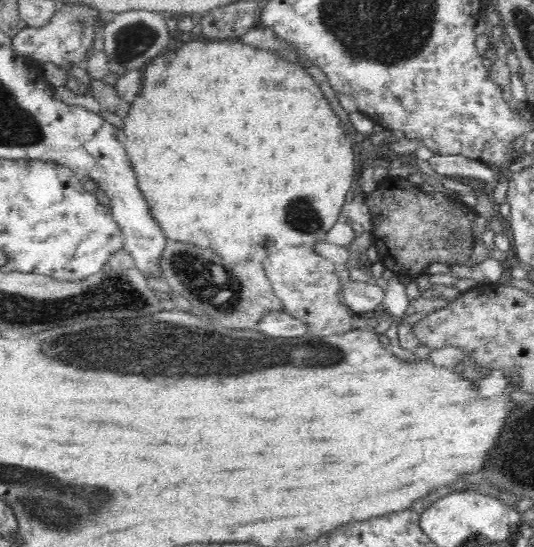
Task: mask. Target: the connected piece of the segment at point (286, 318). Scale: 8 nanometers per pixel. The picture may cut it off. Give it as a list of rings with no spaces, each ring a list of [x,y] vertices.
[[[286,311],[273,312],[269,316],[263,317],[258,325],[258,330],[271,337],[303,337],[310,333],[310,325],[289,315]]]

